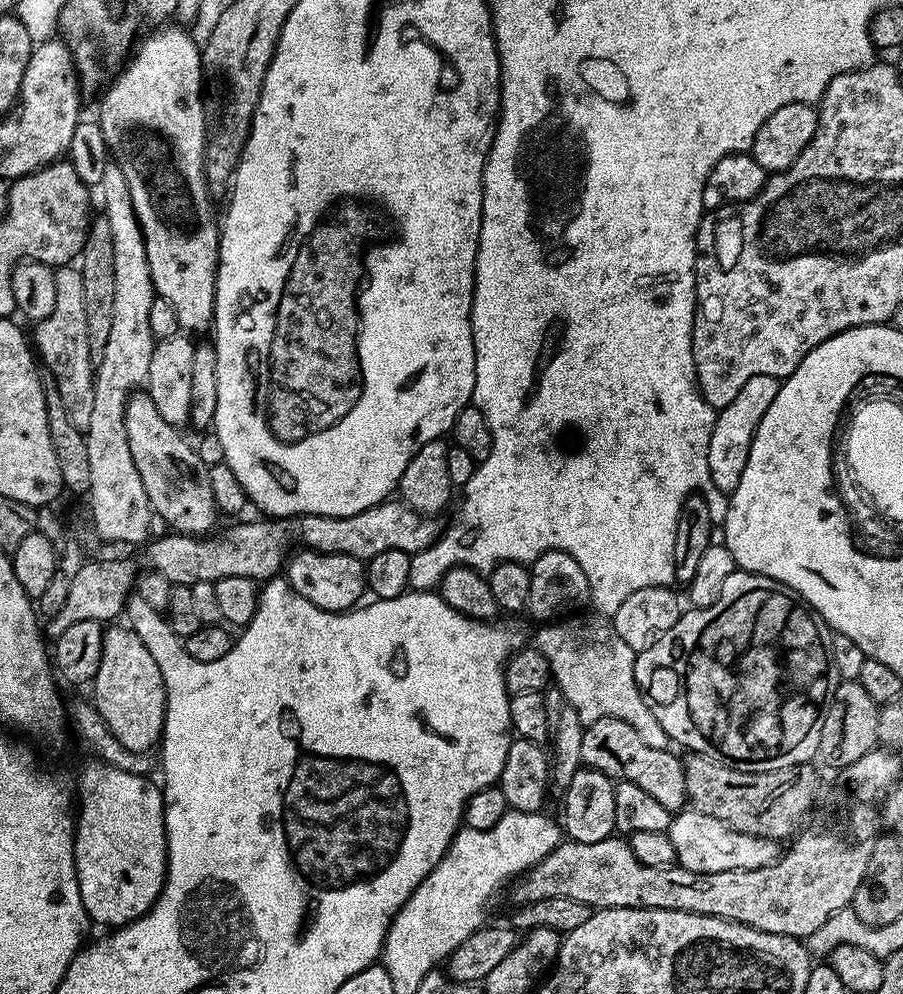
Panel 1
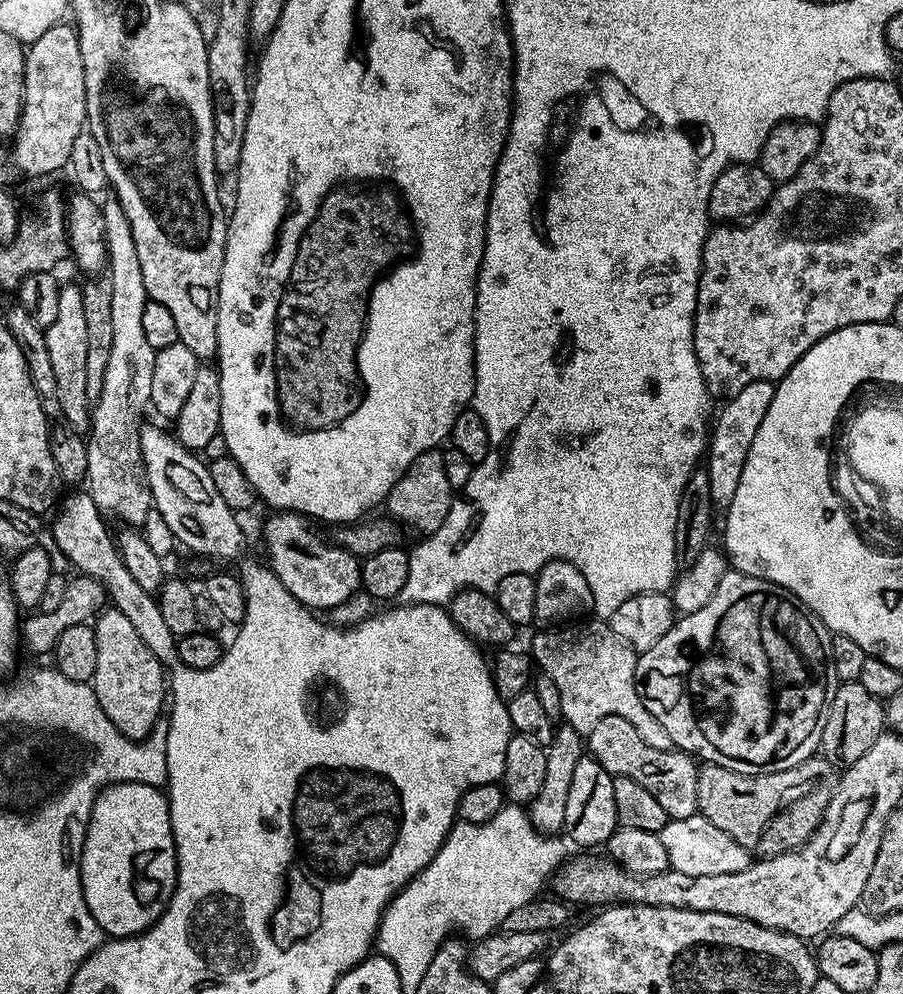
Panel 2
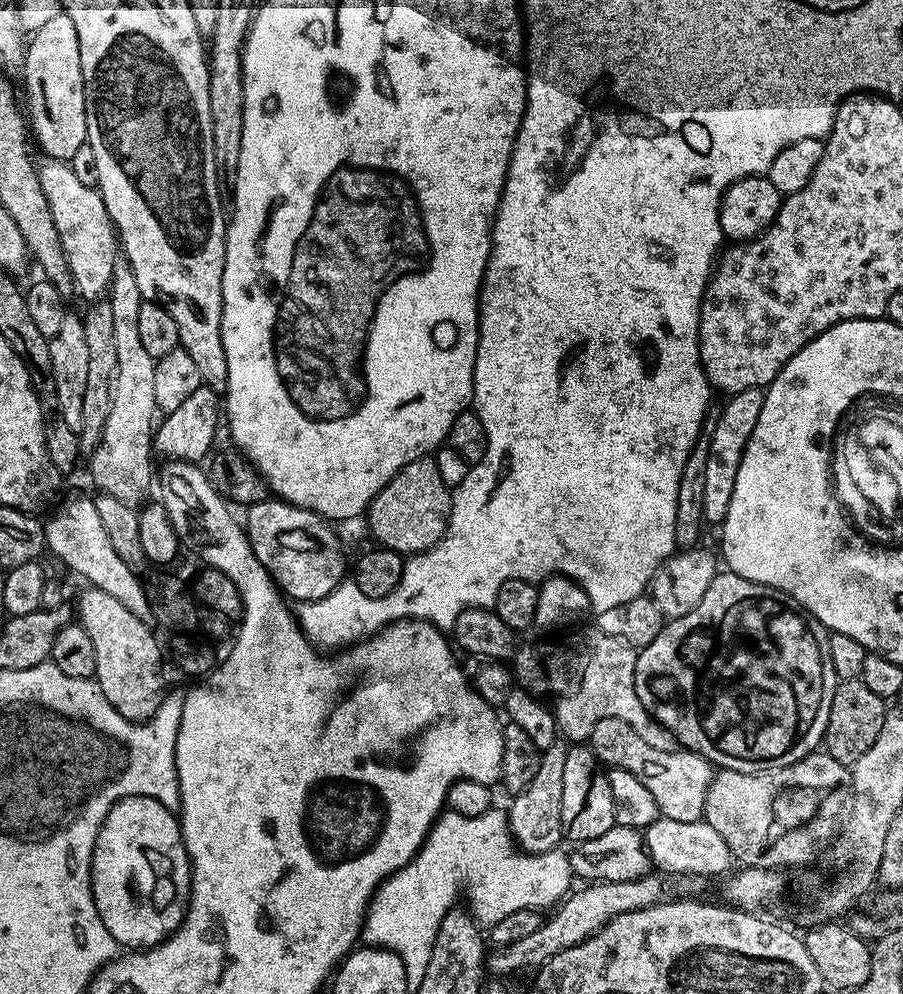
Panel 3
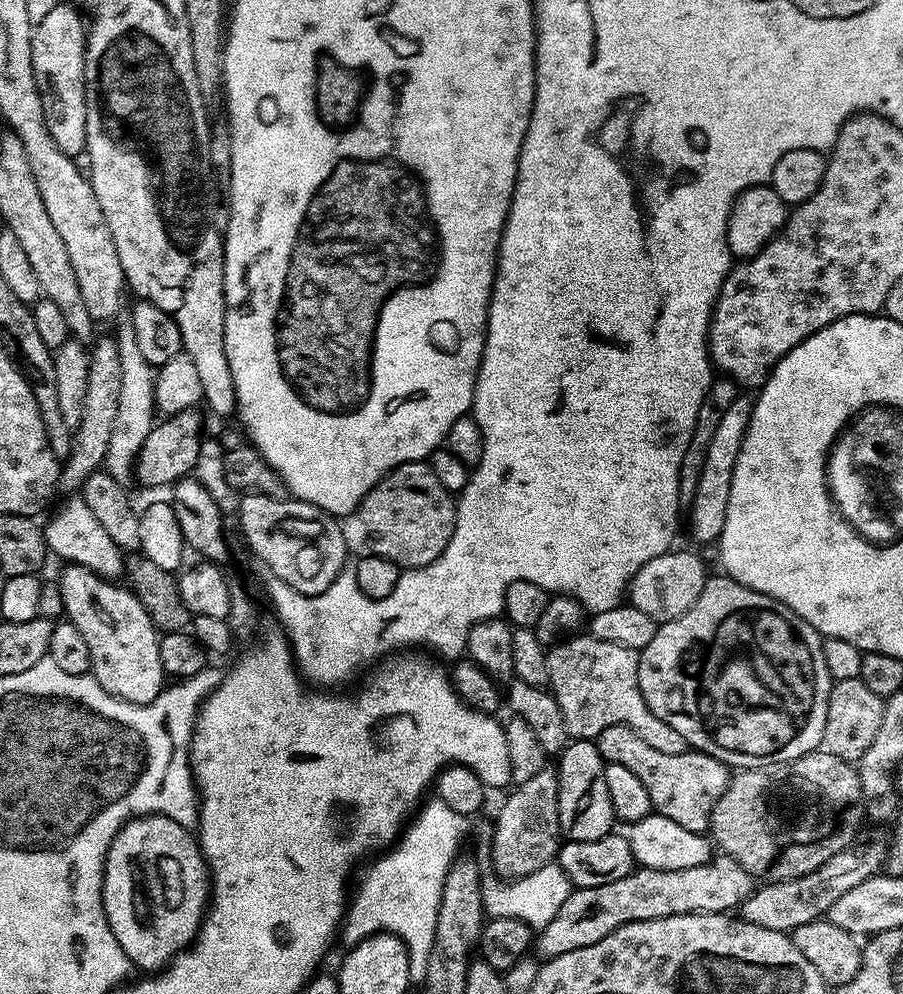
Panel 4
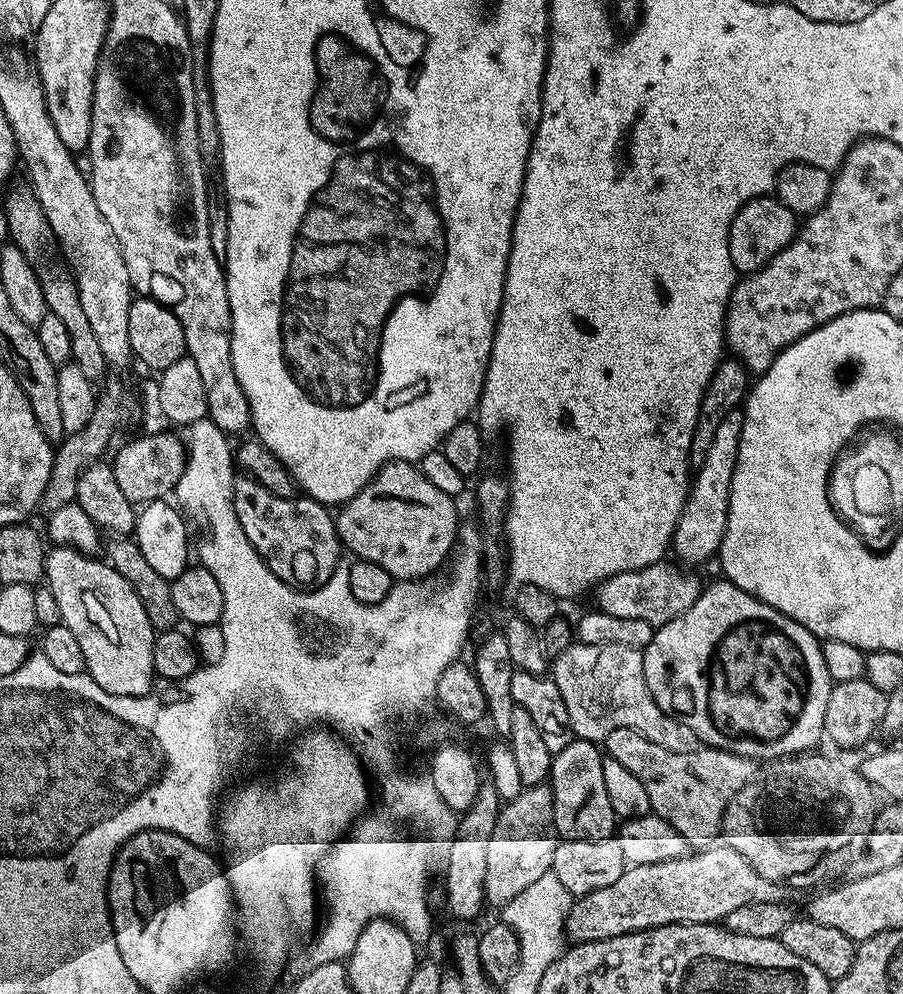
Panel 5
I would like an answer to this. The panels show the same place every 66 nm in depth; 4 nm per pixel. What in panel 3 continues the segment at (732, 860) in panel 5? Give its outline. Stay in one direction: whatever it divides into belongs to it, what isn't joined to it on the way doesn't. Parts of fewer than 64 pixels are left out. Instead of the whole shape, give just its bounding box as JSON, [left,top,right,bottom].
[486,874,673,978]

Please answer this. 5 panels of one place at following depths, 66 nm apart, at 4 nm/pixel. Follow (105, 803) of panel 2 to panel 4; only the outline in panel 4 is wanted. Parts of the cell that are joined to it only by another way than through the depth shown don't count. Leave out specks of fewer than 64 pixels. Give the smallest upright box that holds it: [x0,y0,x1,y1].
[102,816,210,974]

